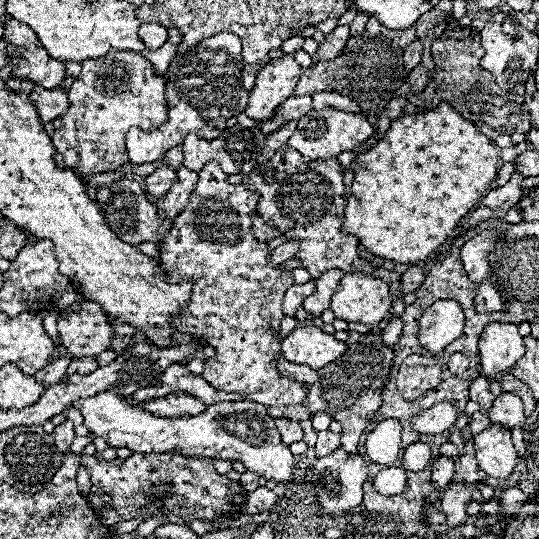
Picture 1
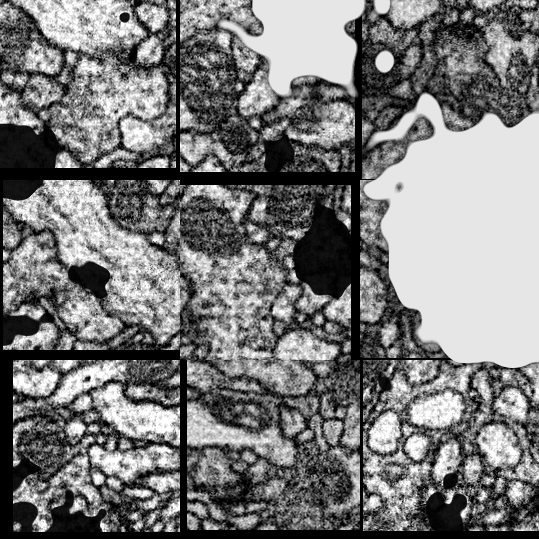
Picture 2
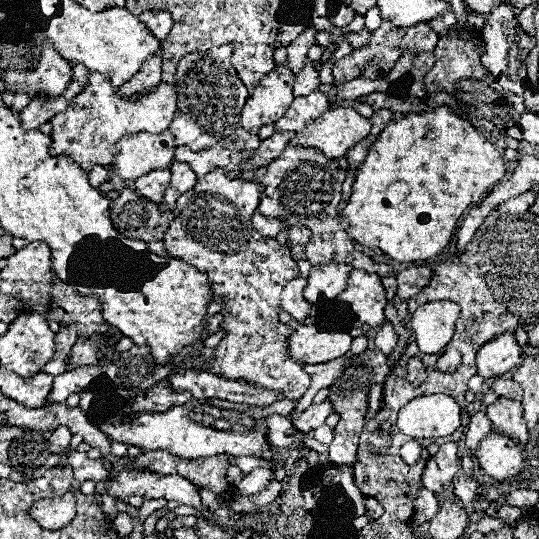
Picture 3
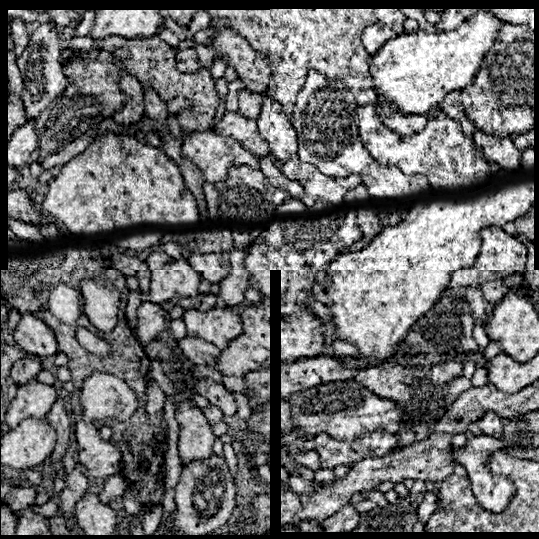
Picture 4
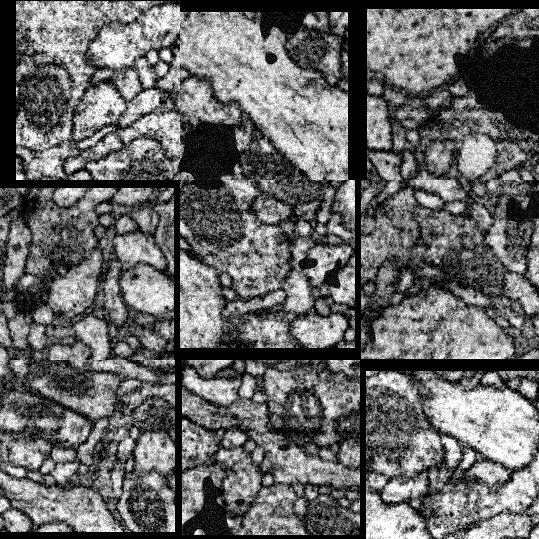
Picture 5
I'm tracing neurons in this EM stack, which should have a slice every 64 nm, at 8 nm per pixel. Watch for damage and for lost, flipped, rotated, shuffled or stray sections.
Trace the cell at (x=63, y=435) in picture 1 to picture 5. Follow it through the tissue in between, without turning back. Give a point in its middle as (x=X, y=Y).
(x=235, y=438)

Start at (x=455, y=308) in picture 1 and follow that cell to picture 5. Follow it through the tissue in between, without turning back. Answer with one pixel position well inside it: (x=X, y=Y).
(x=439, y=155)

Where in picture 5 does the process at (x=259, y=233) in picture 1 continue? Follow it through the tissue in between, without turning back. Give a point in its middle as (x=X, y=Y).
(x=269, y=210)

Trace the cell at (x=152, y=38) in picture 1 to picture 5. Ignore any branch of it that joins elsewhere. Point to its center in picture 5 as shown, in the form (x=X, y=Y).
(x=529, y=389)

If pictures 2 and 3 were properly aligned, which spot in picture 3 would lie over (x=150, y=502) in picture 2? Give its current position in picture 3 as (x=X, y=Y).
(x=137, y=510)

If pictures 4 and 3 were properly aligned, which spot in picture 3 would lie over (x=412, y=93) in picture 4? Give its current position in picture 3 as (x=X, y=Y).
(x=124, y=69)

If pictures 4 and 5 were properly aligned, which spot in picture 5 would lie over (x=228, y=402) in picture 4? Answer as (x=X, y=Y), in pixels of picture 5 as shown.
(x=123, y=408)

